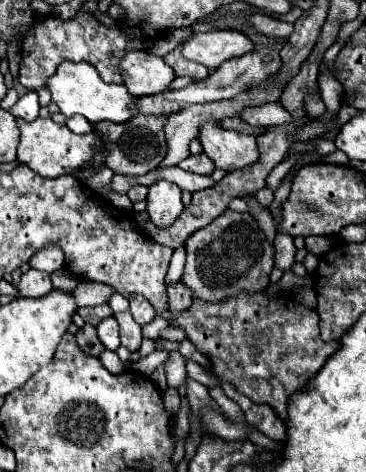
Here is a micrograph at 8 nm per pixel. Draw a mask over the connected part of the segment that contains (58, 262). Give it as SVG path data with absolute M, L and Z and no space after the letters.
M56 245L54 247L46 247L46 249L40 249L38 253L34 253L28 263L30 263L32 269L54 273L54 271L64 267L64 253Z

